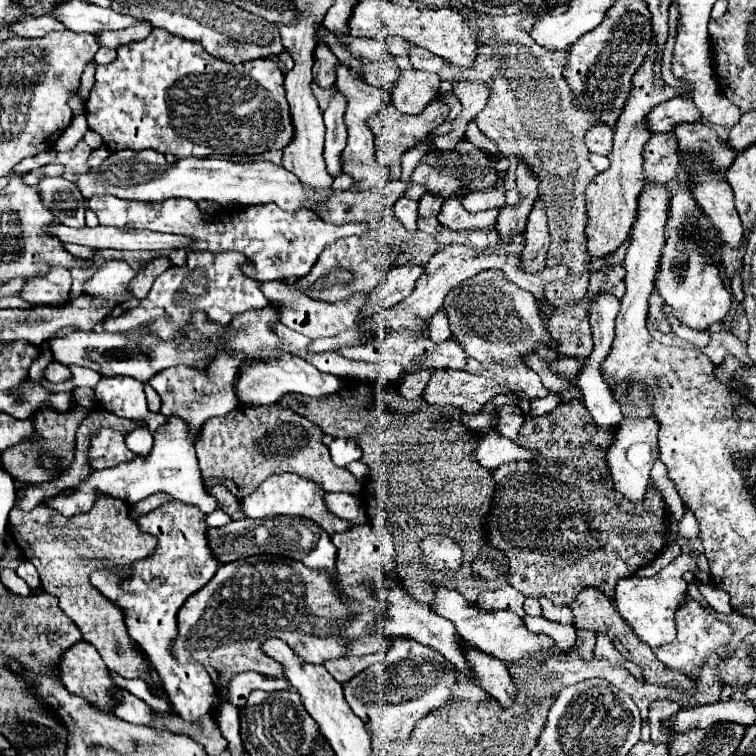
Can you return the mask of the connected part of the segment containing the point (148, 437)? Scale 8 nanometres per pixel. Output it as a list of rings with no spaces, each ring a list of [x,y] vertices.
[[[146,428],[135,429],[127,435],[126,445],[135,455],[148,455],[153,447],[153,437]]]

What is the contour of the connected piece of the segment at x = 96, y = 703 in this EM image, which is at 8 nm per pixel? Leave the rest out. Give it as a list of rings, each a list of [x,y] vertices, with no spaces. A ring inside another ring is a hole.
[[[80,641],[76,643],[74,647],[70,647],[62,661],[58,663],[58,669],[60,669],[60,681],[62,685],[72,693],[72,695],[78,695],[80,699],[84,699],[86,703],[90,703],[92,707],[100,709],[100,711],[106,711],[106,713],[114,713],[114,707],[118,705],[118,697],[116,697],[116,691],[120,691],[122,687],[116,685],[116,681],[112,679],[112,673],[110,669],[106,667],[106,663],[102,661],[100,653],[86,641]]]

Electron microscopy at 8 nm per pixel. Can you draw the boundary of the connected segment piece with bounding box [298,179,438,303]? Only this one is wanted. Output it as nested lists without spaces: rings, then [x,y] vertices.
[[[394,179],[390,181],[388,185],[384,185],[382,189],[370,189],[370,191],[340,191],[340,193],[334,193],[326,203],[324,207],[318,211],[318,217],[320,219],[326,219],[328,223],[348,223],[348,221],[368,221],[370,223],[370,229],[360,235],[360,239],[354,239],[354,237],[346,237],[346,239],[338,239],[336,243],[328,245],[316,265],[312,267],[312,271],[300,279],[300,287],[310,287],[320,275],[328,273],[332,267],[346,267],[354,273],[354,281],[348,283],[348,285],[336,285],[320,295],[316,295],[316,299],[320,301],[340,301],[344,297],[348,297],[350,293],[354,291],[372,291],[378,283],[382,283],[382,275],[386,271],[386,263],[424,263],[424,259],[430,259],[430,253],[432,253],[432,247],[434,243],[438,243],[432,235],[428,233],[422,233],[422,231],[408,231],[394,215],[394,203],[396,199],[400,199],[404,193],[406,193],[408,185],[400,179]]]

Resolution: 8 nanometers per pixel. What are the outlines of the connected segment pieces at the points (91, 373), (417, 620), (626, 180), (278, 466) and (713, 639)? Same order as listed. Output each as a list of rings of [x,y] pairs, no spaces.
[[[72,365],[69,368],[72,368],[71,371],[73,374],[73,378],[70,381],[64,383],[52,383],[45,379],[43,385],[53,392],[65,392],[73,391],[79,387],[89,387],[94,389],[101,379],[101,375],[90,368],[76,365]]]
[[[394,587],[390,591],[384,591],[380,595],[376,595],[378,599],[382,601],[388,601],[390,603],[390,609],[388,609],[388,615],[390,615],[390,623],[384,627],[385,637],[398,637],[398,635],[404,635],[404,637],[410,637],[410,639],[416,639],[428,647],[432,647],[434,651],[438,651],[440,655],[444,655],[450,663],[456,665],[456,669],[468,679],[468,681],[474,681],[474,675],[470,675],[470,663],[466,663],[466,651],[464,651],[464,643],[462,643],[462,637],[454,631],[454,625],[444,619],[444,617],[438,617],[430,611],[428,603],[420,603],[416,601],[414,597],[406,595],[402,589]]]
[[[654,37],[650,51],[638,67],[630,99],[626,101],[622,115],[616,121],[616,133],[614,133],[614,149],[610,151],[610,167],[602,173],[598,173],[590,185],[586,187],[586,207],[588,207],[588,223],[586,223],[586,239],[588,239],[588,253],[590,257],[604,257],[608,253],[614,253],[630,235],[630,227],[636,219],[636,201],[642,189],[642,151],[648,139],[652,137],[652,131],[646,127],[646,115],[666,99],[686,95],[690,87],[682,83],[682,87],[658,87],[654,83]]]
[[[278,405],[238,407],[222,417],[210,417],[204,423],[202,439],[196,449],[204,489],[226,485],[236,499],[244,499],[270,475],[290,471],[318,483],[326,493],[344,491],[358,495],[360,483],[348,469],[332,463],[328,447],[322,443],[322,435],[322,429],[314,427],[312,421]]]
[[[692,601],[684,607],[680,607],[676,611],[676,629],[678,629],[678,635],[676,639],[670,643],[670,645],[662,645],[662,647],[656,647],[656,657],[668,667],[668,669],[676,669],[676,671],[682,671],[684,675],[688,677],[698,677],[698,673],[702,671],[702,667],[706,665],[708,657],[712,653],[720,653],[726,649],[726,645],[730,643],[732,635],[734,635],[734,629],[712,617],[712,613],[702,607],[698,601]]]

